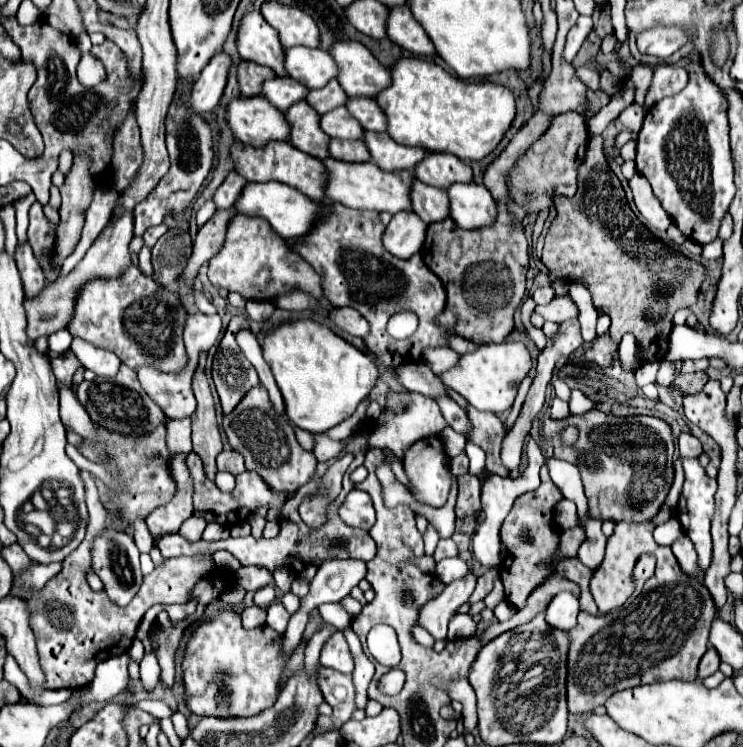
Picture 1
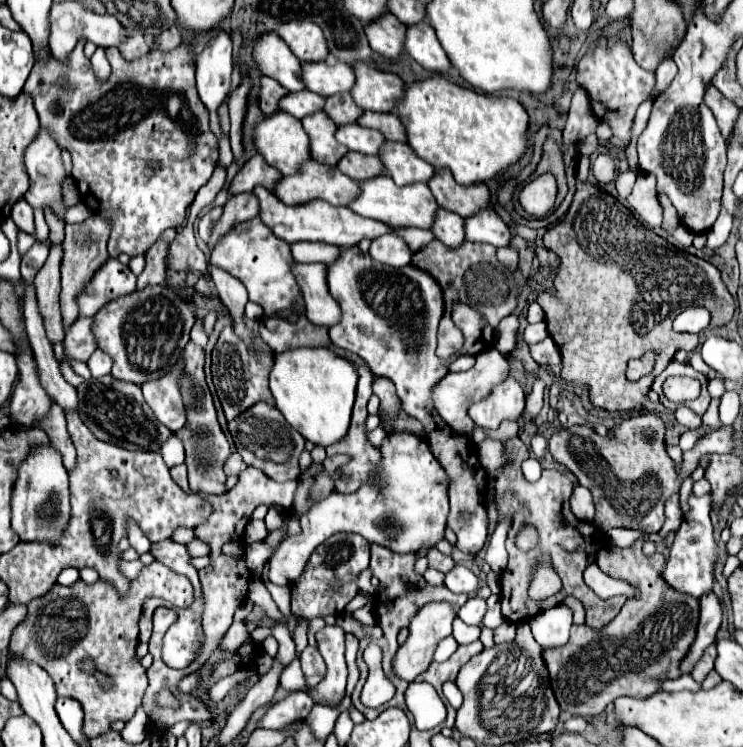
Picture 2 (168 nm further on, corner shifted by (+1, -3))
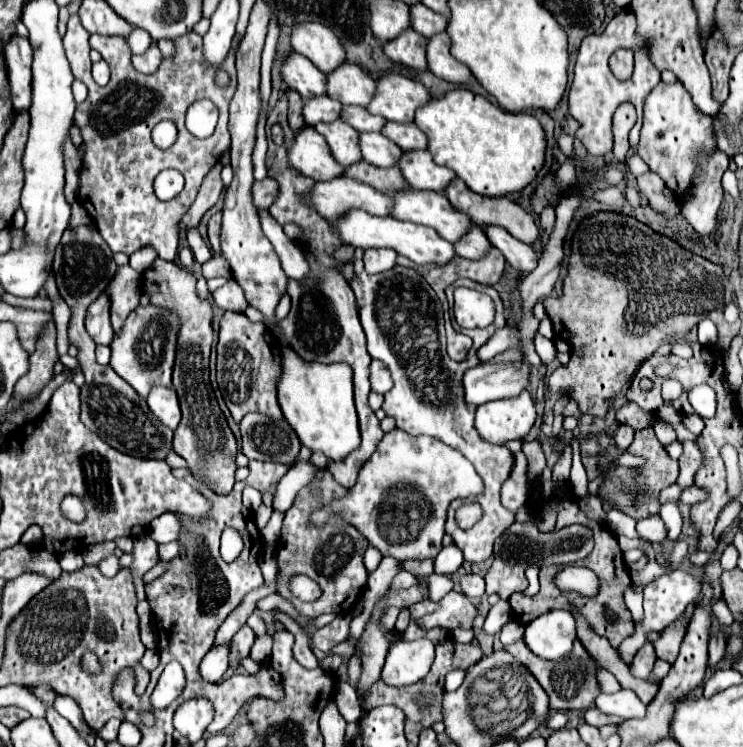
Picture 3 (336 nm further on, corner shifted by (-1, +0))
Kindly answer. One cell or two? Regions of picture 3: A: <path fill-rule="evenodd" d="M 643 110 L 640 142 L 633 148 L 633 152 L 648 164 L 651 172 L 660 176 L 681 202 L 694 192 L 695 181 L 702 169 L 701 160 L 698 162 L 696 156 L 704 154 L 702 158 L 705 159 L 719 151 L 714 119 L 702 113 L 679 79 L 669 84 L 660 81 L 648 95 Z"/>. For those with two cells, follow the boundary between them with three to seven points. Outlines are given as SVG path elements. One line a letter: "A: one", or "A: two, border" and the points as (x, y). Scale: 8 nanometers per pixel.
A: one

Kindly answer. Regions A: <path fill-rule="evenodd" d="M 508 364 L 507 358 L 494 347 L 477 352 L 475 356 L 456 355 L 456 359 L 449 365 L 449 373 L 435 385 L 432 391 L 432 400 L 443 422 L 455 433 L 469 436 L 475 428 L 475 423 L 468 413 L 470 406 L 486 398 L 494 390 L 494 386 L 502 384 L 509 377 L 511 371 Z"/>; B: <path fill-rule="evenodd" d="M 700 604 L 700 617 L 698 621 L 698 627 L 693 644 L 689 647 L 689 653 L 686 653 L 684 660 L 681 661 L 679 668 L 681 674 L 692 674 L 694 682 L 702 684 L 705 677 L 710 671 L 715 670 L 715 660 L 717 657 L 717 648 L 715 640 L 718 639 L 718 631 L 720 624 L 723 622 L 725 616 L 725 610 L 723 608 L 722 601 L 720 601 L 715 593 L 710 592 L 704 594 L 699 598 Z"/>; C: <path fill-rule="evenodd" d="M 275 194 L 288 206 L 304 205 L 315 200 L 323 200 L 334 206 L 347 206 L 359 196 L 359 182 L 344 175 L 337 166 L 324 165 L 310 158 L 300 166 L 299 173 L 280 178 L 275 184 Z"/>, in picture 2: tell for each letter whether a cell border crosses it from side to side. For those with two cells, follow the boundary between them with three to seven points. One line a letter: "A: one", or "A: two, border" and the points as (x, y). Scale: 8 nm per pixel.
A: two, border (475, 356), (474, 364), (466, 370), (449, 372)
B: two, border (714, 644), (710, 644), (704, 650), (693, 666), (692, 673)
C: one

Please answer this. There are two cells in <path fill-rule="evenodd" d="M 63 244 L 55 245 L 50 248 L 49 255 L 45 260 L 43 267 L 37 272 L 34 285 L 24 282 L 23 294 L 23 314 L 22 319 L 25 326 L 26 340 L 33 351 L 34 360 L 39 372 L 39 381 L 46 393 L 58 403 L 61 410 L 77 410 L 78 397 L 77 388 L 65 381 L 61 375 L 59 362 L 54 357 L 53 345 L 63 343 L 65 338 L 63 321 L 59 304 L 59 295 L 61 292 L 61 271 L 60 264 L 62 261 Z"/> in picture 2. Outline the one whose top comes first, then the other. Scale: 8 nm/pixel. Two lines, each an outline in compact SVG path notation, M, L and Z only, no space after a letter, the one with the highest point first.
M63 244L50 248L43 267L37 272L34 285L38 311L41 313L47 339L52 346L63 343L65 338L63 321L59 304L61 292L61 271Z
M24 282L23 301L26 340L36 360L41 386L61 410L75 411L78 405L77 388L61 375L59 362L54 357L53 346L46 337L45 325L38 311L35 285Z

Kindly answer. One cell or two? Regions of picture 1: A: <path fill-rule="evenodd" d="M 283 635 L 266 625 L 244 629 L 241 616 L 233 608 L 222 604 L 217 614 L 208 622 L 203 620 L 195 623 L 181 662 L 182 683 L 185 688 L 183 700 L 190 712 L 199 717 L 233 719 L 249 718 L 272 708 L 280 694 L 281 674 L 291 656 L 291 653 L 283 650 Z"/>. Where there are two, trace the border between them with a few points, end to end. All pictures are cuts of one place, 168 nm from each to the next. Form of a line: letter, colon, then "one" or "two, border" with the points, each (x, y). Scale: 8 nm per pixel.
A: one

